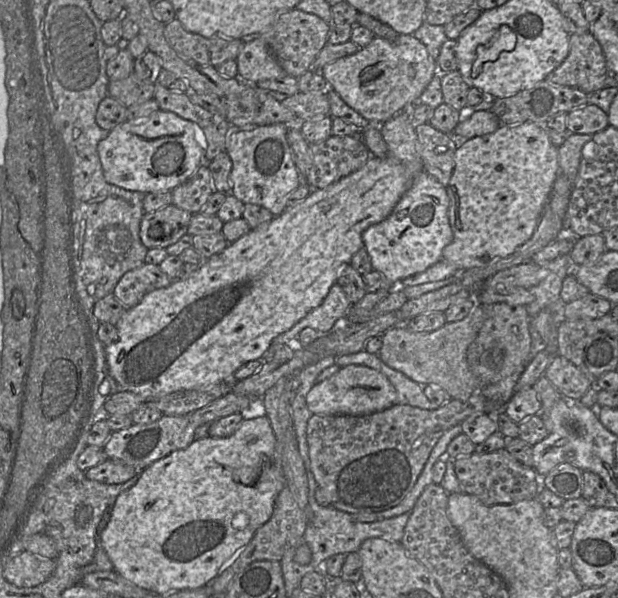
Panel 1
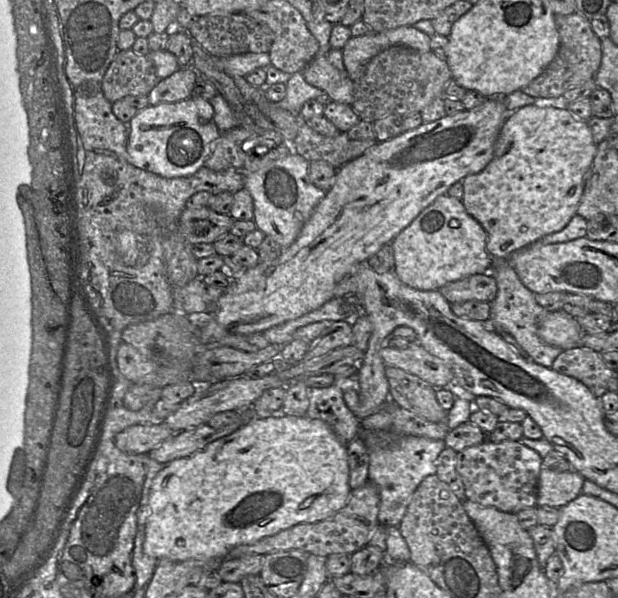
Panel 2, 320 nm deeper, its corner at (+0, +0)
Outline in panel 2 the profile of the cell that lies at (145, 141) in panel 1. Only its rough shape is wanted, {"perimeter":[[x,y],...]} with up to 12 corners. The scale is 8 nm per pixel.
{"perimeter":[[209,100],[149,105],[127,124],[132,165],[202,166],[220,136]]}

